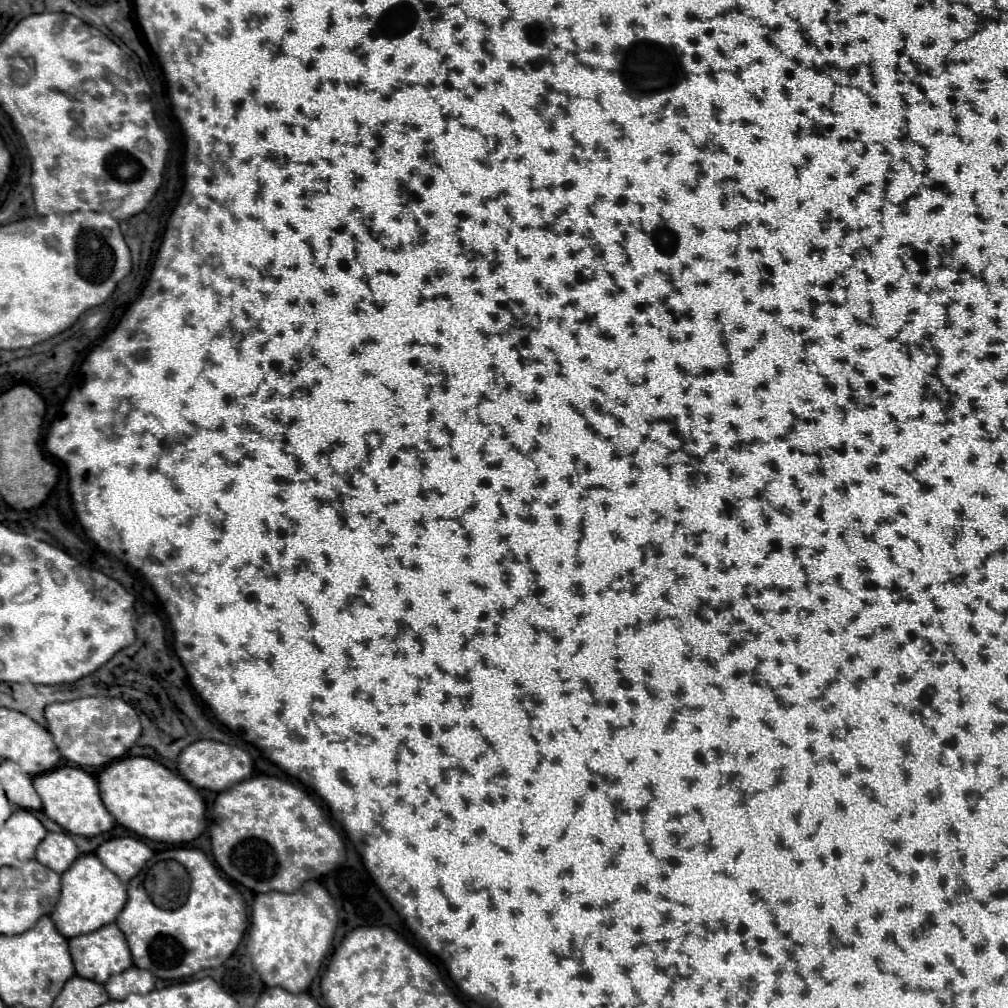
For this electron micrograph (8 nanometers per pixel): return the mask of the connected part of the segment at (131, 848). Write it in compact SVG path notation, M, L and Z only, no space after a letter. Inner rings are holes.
M132 836L112 838L96 850L100 862L108 866L124 884L128 884L142 870L152 854L154 852L142 840Z

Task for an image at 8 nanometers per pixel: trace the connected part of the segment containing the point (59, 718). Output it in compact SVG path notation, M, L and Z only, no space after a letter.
M88 696L72 702L58 702L46 706L44 716L48 722L46 728L54 736L60 754L78 766L106 766L120 760L142 734L136 710L120 698Z

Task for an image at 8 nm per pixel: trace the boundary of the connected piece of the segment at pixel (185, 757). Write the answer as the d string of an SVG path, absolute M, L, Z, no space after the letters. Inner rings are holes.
M196 740L190 746L186 746L178 756L178 772L196 788L206 788L212 792L222 792L230 788L236 782L242 782L252 776L254 764L246 750L238 746L228 746L216 740Z

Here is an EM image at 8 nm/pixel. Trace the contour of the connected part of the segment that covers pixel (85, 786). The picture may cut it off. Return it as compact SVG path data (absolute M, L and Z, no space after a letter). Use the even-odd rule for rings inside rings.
M72 766L54 768L50 772L34 776L32 780L34 780L36 792L42 798L44 814L50 820L54 820L58 826L62 826L66 832L92 838L92 836L98 836L102 832L108 832L114 826L112 814L108 814L106 806L102 804L96 780L88 772L84 772L82 768L72 768Z

